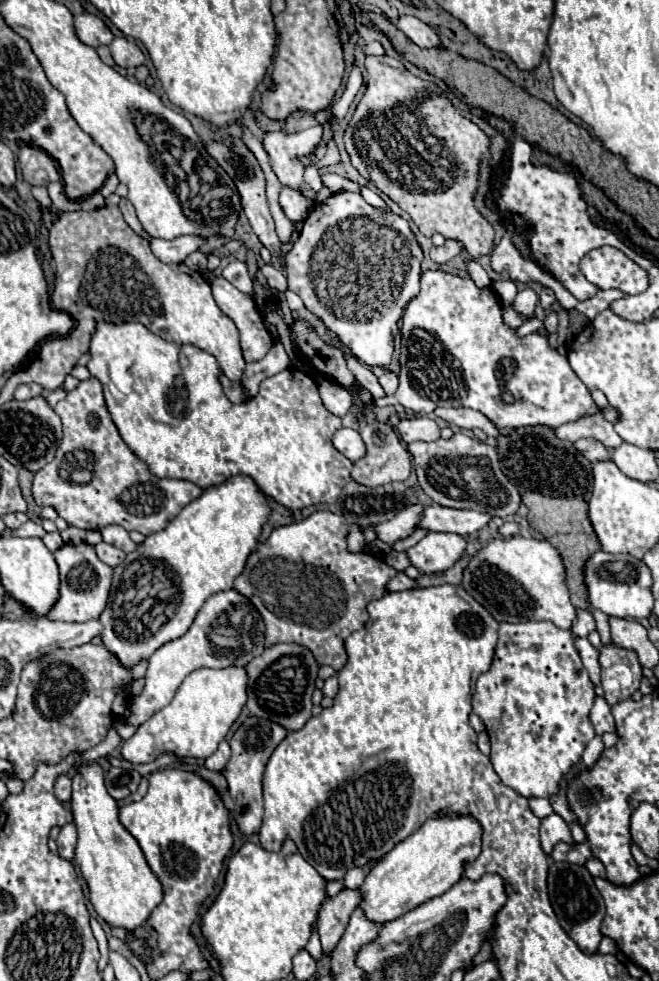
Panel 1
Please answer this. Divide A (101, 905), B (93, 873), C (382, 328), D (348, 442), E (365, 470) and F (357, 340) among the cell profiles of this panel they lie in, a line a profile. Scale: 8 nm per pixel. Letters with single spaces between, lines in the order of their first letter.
A B
C F
D
E

